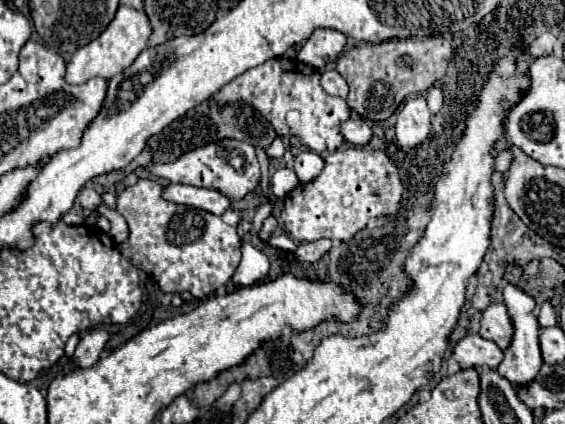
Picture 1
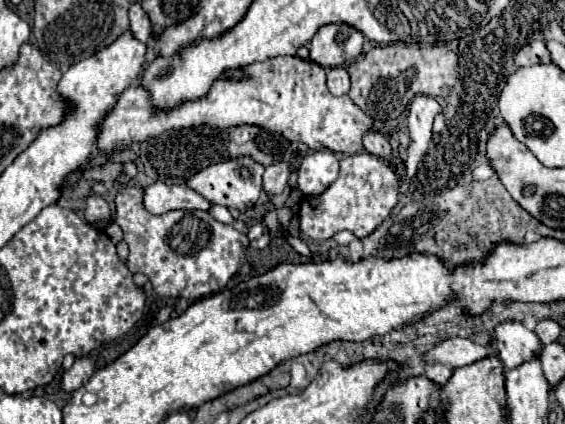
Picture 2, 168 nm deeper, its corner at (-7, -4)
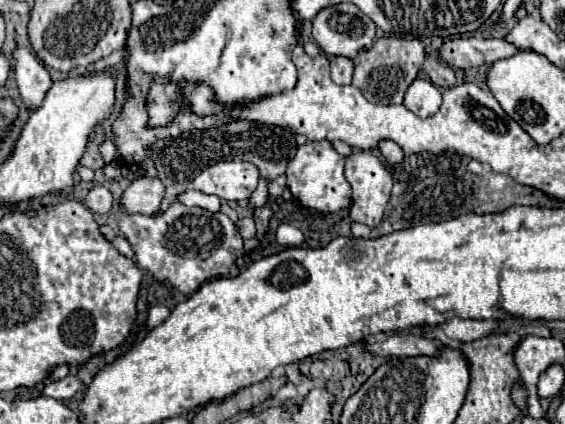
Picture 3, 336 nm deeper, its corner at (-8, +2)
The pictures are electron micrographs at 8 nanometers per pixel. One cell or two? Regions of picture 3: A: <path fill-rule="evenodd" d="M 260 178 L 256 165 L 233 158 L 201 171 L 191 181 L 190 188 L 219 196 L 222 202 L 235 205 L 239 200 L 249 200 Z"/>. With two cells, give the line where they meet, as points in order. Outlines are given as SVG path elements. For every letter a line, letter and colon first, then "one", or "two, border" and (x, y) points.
A: one

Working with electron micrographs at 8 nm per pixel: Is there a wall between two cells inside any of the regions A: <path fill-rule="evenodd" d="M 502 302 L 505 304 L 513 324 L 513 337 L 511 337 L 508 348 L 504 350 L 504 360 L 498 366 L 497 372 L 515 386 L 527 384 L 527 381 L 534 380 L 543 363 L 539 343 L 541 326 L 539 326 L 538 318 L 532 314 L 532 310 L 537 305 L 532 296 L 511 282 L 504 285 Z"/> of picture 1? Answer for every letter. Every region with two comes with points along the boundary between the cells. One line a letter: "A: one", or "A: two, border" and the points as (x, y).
A: one

